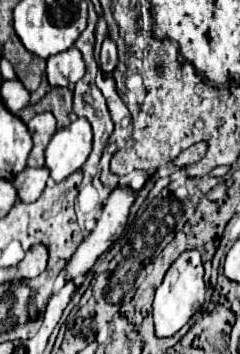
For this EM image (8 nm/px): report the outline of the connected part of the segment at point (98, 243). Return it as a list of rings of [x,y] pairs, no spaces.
[[[117,187],[109,195],[103,207],[103,213],[97,221],[97,227],[91,231],[91,235],[83,239],[83,243],[77,247],[77,251],[65,265],[67,281],[73,281],[79,275],[85,275],[95,265],[99,255],[105,253],[121,237],[135,197],[137,197],[137,191],[131,191],[129,187]]]

